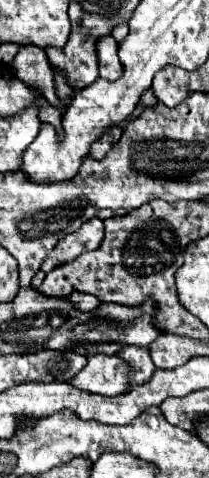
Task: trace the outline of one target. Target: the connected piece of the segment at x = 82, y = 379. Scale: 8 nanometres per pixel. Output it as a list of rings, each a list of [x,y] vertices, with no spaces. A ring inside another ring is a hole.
[[[92,354],[88,358],[86,368],[72,380],[72,384],[80,390],[102,394],[102,396],[116,396],[128,390],[128,364],[120,360],[120,356],[104,356]]]

